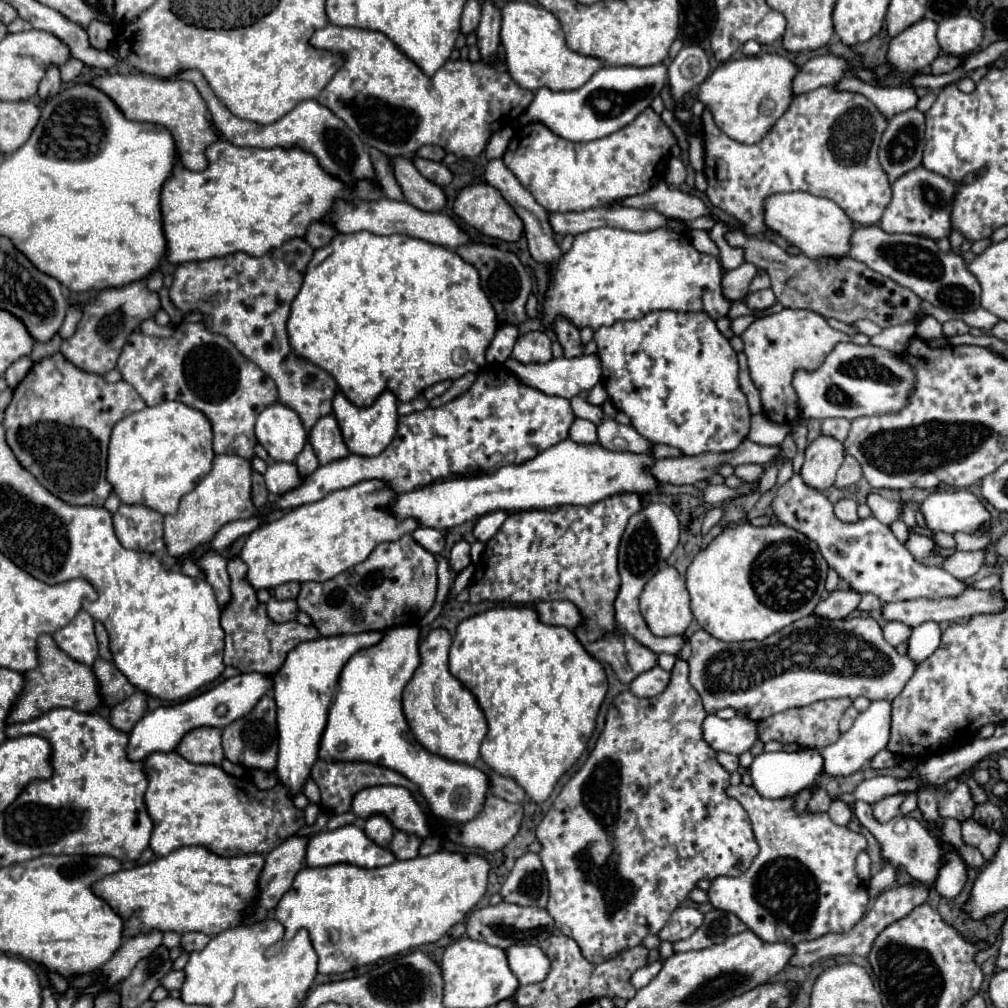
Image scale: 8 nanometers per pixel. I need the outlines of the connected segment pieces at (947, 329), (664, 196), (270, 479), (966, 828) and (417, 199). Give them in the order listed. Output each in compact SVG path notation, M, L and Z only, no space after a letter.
M951 319L947 323L943 323L943 333L945 337L951 337L951 335L957 335L957 333L967 333L969 331L969 325L961 319Z
M657 183L657 187L651 187L649 191L641 195L633 195L629 199L619 199L625 207L639 207L639 209L655 209L667 217L691 221L701 215L709 215L709 209L705 203L689 193L683 193L679 189L671 189L667 183Z
M273 461L267 467L265 485L275 495L285 495L287 491L299 487L301 483L303 483L303 479L301 479L301 475L297 475L297 465L295 463L277 463L277 461Z
M967 819L963 821L963 841L969 845L975 845L985 857L985 861L989 861L989 859L994 859L993 855L998 852L997 847L1000 847L1001 835L989 827L979 825L973 819Z
M391 157L393 159L393 169L395 169L395 179L403 189L405 199L415 205L421 211L441 211L447 205L445 191L425 179L417 167L413 165L411 159L405 157Z

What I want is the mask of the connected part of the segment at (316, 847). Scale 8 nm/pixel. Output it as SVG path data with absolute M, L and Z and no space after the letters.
M345 825L335 831L317 833L307 843L307 865L309 867L327 867L333 863L351 863L359 867L383 867L383 865L391 865L393 861L395 861L393 851L385 847L377 847L357 825Z

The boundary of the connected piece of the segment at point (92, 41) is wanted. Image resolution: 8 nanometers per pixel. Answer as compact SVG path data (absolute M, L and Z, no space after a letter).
M93 21L87 29L89 33L89 45L93 49L109 49L113 43L113 27L109 23L101 23L101 21Z

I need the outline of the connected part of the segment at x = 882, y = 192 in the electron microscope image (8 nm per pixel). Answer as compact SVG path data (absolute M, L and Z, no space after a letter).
M829 85L829 87L807 91L805 95L795 95L787 113L773 125L769 135L755 145L743 145L729 139L715 125L709 107L705 107L701 121L703 121L703 139L705 139L705 177L709 183L707 199L717 209L737 219L737 225L715 223L715 227L709 231L711 239L717 243L721 251L719 253L721 265L727 271L737 269L741 263L745 263L745 251L741 251L741 247L729 247L725 235L729 231L743 231L749 237L761 237L763 233L767 233L769 227L765 225L765 199L769 195L807 191L811 195L831 197L851 217L855 225L877 225L883 217L885 207L891 201L889 175L881 171L881 163L877 159L879 143L881 143L881 135L885 133L887 119L861 93L837 91L837 85Z

